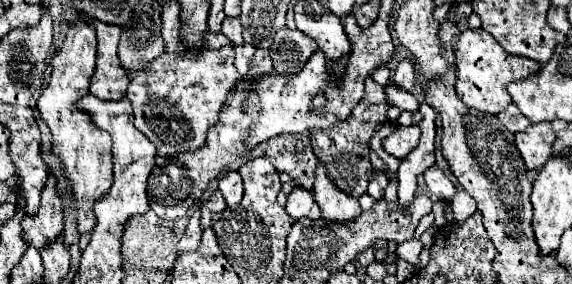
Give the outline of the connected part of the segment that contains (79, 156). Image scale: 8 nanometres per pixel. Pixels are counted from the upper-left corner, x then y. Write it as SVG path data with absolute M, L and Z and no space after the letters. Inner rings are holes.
M76 19L74 27L68 31L60 53L52 59L52 75L46 89L40 93L36 107L44 123L52 131L52 155L62 163L62 173L70 183L74 203L76 203L76 227L80 235L94 229L94 203L102 199L112 187L112 155L110 155L110 135L100 131L84 111L76 107L76 101L88 93L90 75L96 59L96 33L92 27Z

